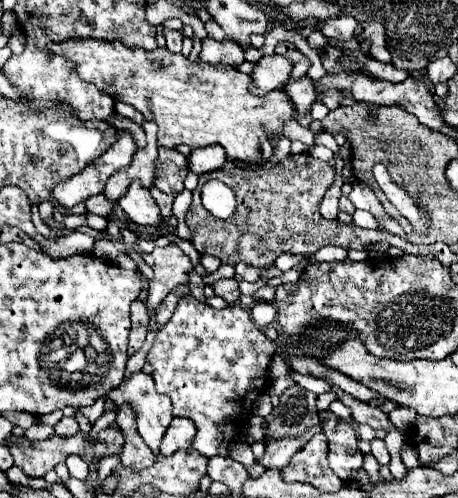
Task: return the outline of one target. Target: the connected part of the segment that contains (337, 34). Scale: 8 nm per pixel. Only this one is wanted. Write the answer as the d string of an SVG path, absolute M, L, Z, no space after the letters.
M344 14L344 16L338 16L338 18L332 18L332 20L326 20L322 22L322 34L326 38L334 38L334 40L354 40L354 32L356 32L356 26L358 26L358 20L350 14Z

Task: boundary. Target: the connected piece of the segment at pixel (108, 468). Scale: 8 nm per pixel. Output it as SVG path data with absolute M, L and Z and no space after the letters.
M104 456L104 458L100 458L100 462L98 462L98 474L100 474L100 482L116 468L120 464L120 458L118 456Z

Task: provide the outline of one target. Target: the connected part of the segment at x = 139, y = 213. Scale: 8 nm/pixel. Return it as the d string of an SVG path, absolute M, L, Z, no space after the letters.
M132 182L128 192L118 198L118 204L126 212L126 216L138 226L158 228L158 224L162 220L154 198L150 196L150 192L144 186L140 186L140 182Z

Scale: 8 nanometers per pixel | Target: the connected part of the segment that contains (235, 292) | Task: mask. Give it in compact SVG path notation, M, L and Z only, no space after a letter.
M230 278L230 280L218 280L218 282L212 284L212 288L214 288L214 294L220 296L220 298L224 298L228 304L238 302L240 290L238 290L238 282L234 278Z

